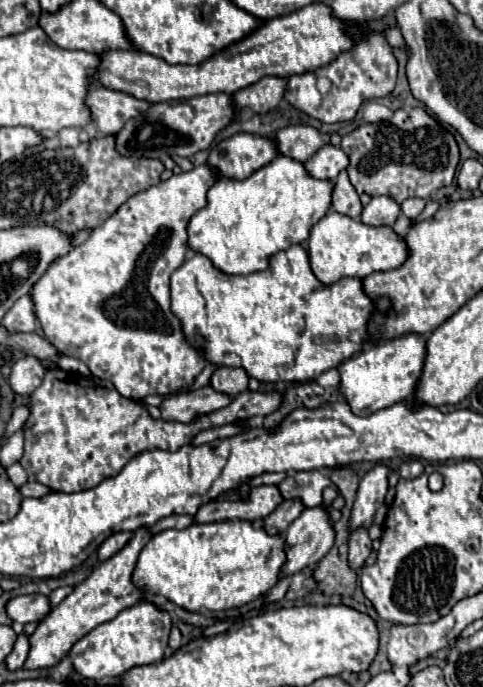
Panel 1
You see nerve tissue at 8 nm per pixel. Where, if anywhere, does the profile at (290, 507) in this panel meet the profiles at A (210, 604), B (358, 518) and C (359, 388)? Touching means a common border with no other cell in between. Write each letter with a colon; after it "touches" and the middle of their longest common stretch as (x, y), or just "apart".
A: touches (271, 532)
B: apart
C: apart

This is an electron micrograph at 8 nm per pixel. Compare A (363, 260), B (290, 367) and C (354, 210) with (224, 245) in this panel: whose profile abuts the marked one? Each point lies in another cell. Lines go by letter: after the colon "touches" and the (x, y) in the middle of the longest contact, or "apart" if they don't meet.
A: touches (315, 224)
B: touches (249, 272)
C: touches (332, 194)

